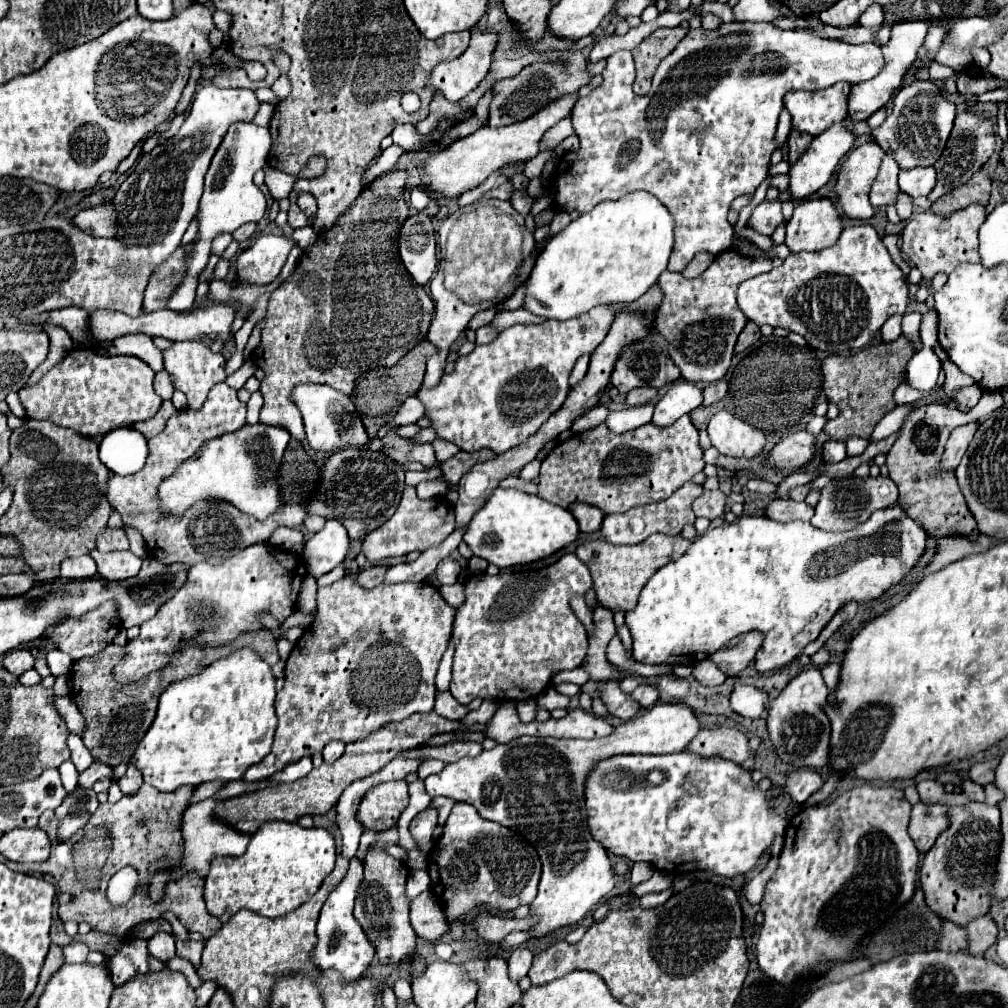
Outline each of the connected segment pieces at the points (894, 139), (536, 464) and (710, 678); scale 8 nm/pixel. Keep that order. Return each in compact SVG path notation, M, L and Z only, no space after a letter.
M912 81L910 85L902 87L894 97L894 109L886 117L886 121L870 131L864 123L862 133L874 135L878 145L896 157L902 169L934 165L948 141L952 123L956 117L956 105L950 101L950 95L942 93L942 89L932 81Z
M534 459L534 461L530 461L526 467L522 467L520 477L522 477L524 481L532 481L532 479L538 477L538 471L540 471L540 459Z
M708 659L694 665L692 675L696 677L696 681L700 681L706 687L716 687L716 685L724 683L724 679L726 679L726 675L714 663L708 663Z

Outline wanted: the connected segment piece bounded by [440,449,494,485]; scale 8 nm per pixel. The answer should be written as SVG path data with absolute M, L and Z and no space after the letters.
M482 449L482 451L474 451L474 453L460 451L460 453L454 455L452 459L444 461L444 463L440 465L440 469L442 469L442 473L444 473L444 477L446 477L448 483L458 485L460 477L462 477L464 473L468 473L468 469L470 469L472 465L482 463L482 461L488 461L488 459L492 459L492 457L494 457L494 453L492 453L490 449Z

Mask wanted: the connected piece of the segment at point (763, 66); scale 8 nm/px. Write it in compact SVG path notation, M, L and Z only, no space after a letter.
M722 23L718 29L690 29L688 35L678 43L678 47L662 59L662 63L658 65L658 71L654 73L652 79L652 87L646 95L636 95L632 91L632 83L634 83L634 59L630 51L618 51L614 55L608 57L608 65L602 73L604 81L600 87L592 89L590 95L580 97L574 105L572 111L572 125L574 131L580 139L580 149L570 155L566 161L570 163L570 171L558 171L552 187L554 187L554 199L558 201L558 207L572 213L586 213L590 211L594 205L598 205L600 201L606 199L620 199L632 191L648 191L654 197L658 197L674 215L676 221L676 243L674 243L674 251L670 255L670 263L668 269L670 271L682 271L696 253L706 251L712 255L718 255L722 251L728 251L732 247L732 225L726 221L726 213L730 209L730 203L744 195L744 193L754 193L756 187L766 179L768 169L770 169L770 155L774 153L774 133L776 133L776 125L778 125L778 117L782 113L782 99L784 95L792 89L792 91L822 91L828 89L840 81L846 81L850 85L858 85L864 81L870 81L872 77L876 77L880 71L884 69L884 55L882 55L882 47L876 43L862 43L862 45L850 45L850 43L842 43L842 41L832 41L832 39L822 39L818 35L814 35L812 31L806 29L792 29L792 31L782 31L770 23Z

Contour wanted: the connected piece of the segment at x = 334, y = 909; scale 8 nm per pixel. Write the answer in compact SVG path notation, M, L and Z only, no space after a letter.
M354 857L354 859L350 859L350 867L348 867L346 877L332 889L330 897L326 899L326 903L320 911L320 919L316 925L318 942L316 949L312 951L312 963L314 965L336 969L344 977L346 983L362 977L362 973L366 971L366 967L370 965L372 957L374 957L374 945L368 941L360 923L352 915L354 897L356 897L360 877L362 877L362 861L358 861Z

